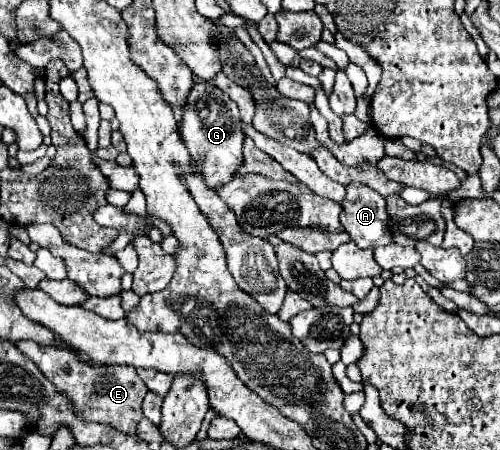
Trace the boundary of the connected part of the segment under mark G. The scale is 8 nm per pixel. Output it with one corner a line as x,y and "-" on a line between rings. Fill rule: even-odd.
196,83
188,95
188,103
180,113
180,135
196,163
198,175
210,189
218,189
228,183
240,169
242,163
242,119
236,111
236,103
228,99
218,87
210,83

